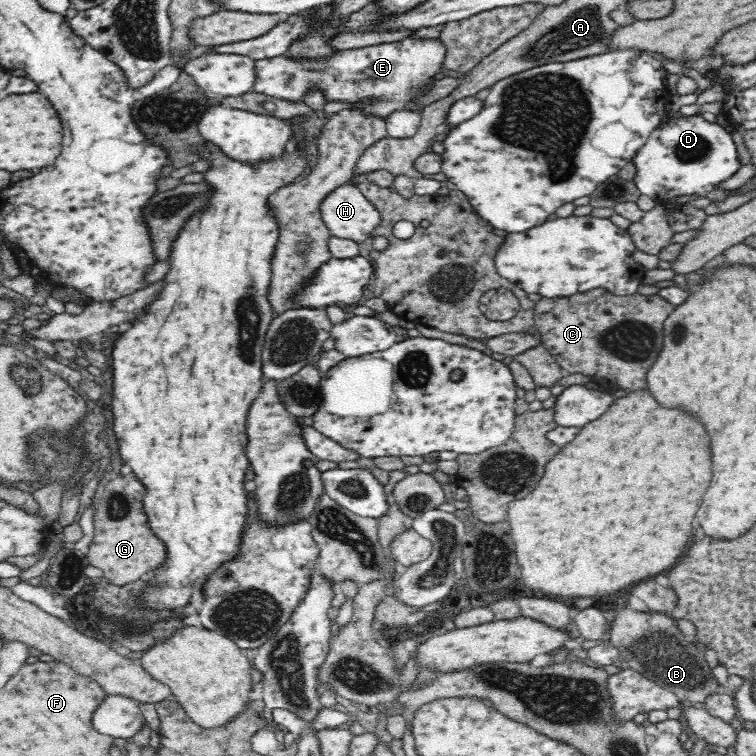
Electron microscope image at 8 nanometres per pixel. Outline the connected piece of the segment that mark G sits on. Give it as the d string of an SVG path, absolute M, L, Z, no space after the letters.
M125 469L108 480L108 484L100 484L100 492L95 495L94 537L86 552L89 565L102 569L106 574L104 578L118 586L136 582L146 572L152 572L166 562L166 546L148 526L148 516L142 504L145 493L142 481L131 470Z

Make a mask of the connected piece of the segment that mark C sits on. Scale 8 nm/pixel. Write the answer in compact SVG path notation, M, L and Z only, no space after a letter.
M600 287L567 297L542 297L535 302L533 315L534 326L540 334L540 344L555 357L565 373L579 372L584 376L596 376L598 382L608 380L626 391L638 391L646 388L646 372L656 362L656 356L662 348L663 322L675 308L674 304L658 294L618 296Z

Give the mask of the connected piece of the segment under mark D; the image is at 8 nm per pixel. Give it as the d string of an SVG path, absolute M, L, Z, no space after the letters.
M680 114L679 117L671 117L667 122L660 123L656 130L652 131L648 140L645 140L644 146L638 150L631 162L636 166L633 181L638 190L641 194L654 198L658 205L665 200L684 194L698 194L701 197L712 199L712 202L723 200L732 195L733 191L718 190L716 186L730 178L741 167L737 160L736 147L731 134L718 123L705 120L701 114L693 116Z

